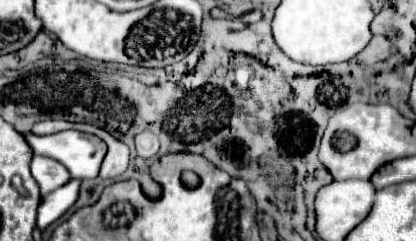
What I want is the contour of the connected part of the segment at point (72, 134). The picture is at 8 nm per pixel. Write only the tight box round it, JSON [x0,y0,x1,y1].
[24,130,106,178]

